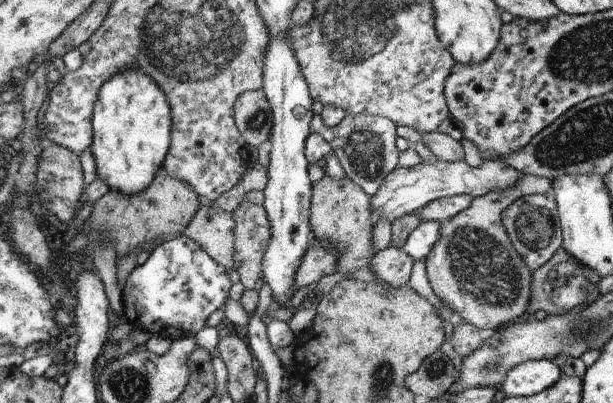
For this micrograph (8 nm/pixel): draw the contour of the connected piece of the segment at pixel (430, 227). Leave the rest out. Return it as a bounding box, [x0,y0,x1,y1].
[402,221,441,262]

